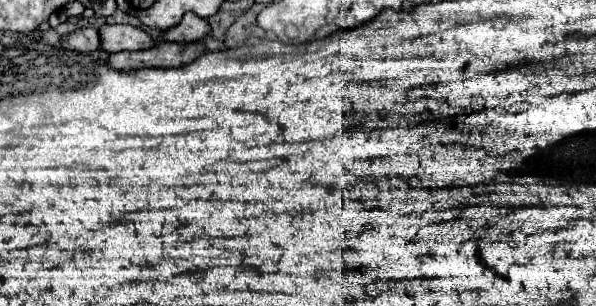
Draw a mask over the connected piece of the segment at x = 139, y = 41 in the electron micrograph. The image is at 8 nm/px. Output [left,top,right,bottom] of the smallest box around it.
[98,24,154,52]

